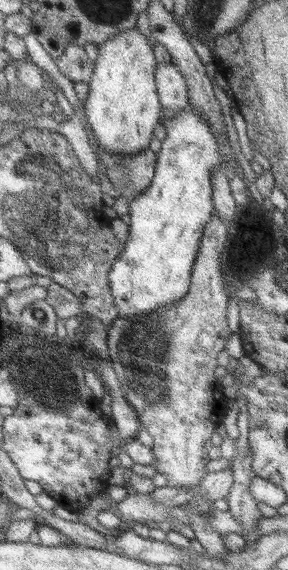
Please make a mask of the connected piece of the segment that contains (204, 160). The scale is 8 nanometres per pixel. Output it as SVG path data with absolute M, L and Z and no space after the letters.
M189 104L178 111L175 117L165 120L164 124L167 135L156 153L154 178L150 186L130 202L129 237L108 274L109 288L119 318L139 318L165 305L181 301L190 287L193 264L204 229L214 214L211 178L214 169L223 166L224 162L224 154L219 145L221 133L213 131L201 113L195 112L193 105Z

